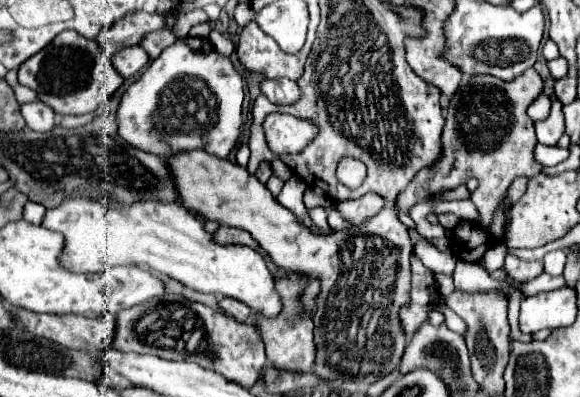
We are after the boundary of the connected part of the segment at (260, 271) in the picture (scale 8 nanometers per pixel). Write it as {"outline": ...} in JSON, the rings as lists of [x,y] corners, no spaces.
{"outline":[[[63,199],[57,207],[47,209],[43,227],[57,231],[65,237],[61,249],[61,265],[75,273],[99,273],[113,265],[147,265],[153,271],[159,271],[171,279],[177,279],[189,289],[201,293],[213,293],[221,297],[233,297],[249,305],[251,309],[261,311],[267,317],[275,317],[281,311],[281,299],[273,287],[273,275],[269,273],[263,257],[245,245],[219,245],[213,241],[213,235],[205,231],[205,219],[197,213],[191,213],[179,203],[163,201],[135,201],[133,205],[121,205],[121,201],[109,199]]]}

